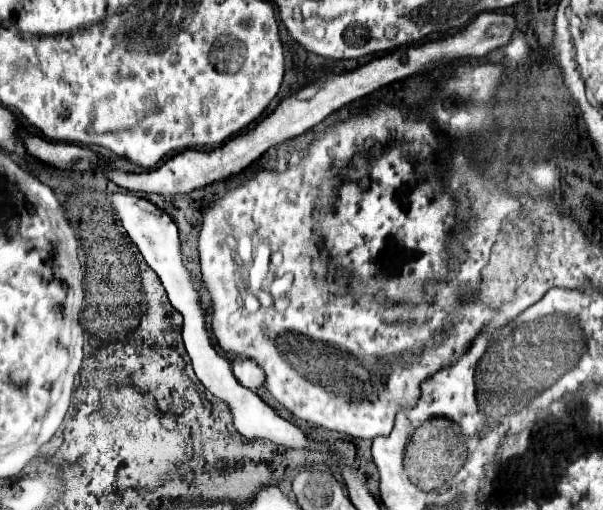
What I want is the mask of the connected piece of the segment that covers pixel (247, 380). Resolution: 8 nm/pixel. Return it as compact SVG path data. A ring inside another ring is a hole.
M233 359L233 373L241 385L245 385L251 391L259 391L265 383L265 373L261 367L257 367L253 361L247 359Z

